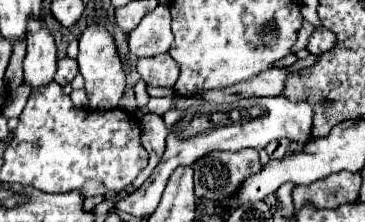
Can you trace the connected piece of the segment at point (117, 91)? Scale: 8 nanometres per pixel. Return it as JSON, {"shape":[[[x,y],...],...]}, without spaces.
{"shape":[[[89,25],[79,37],[77,63],[85,79],[85,91],[89,97],[89,109],[115,109],[125,91],[125,71],[117,53],[113,35],[103,25]]]}

